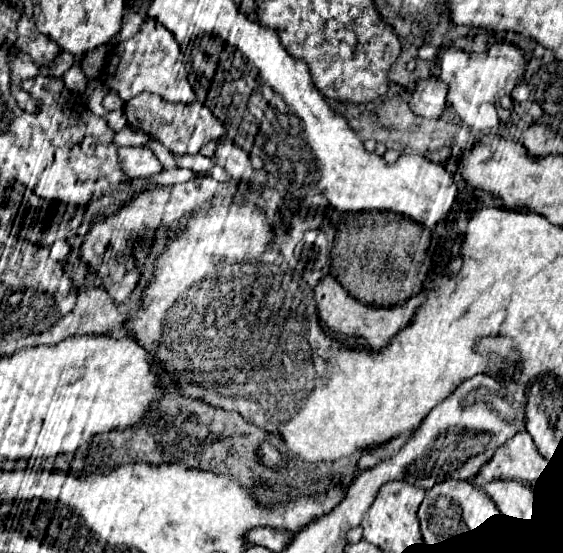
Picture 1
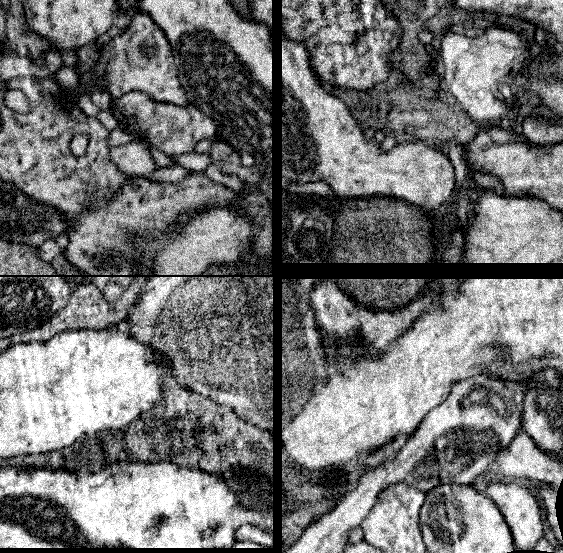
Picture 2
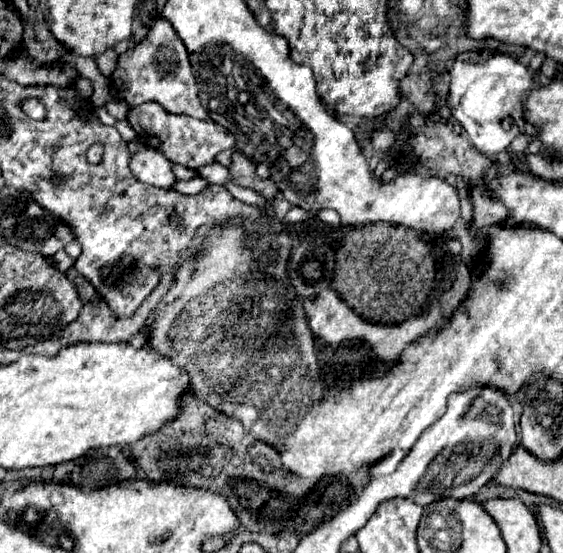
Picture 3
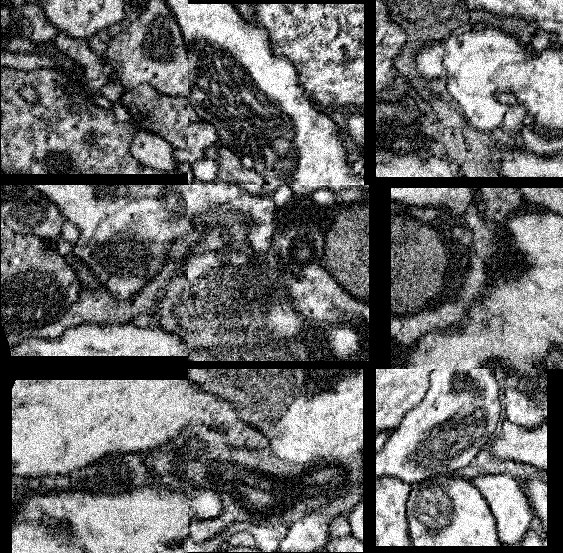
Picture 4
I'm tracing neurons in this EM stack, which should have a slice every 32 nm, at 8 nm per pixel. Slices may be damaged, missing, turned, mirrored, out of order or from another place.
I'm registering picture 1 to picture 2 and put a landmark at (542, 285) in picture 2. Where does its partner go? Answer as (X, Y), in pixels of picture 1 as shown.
(543, 283)

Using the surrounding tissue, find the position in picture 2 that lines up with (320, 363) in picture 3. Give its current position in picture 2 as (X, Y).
(319, 352)

